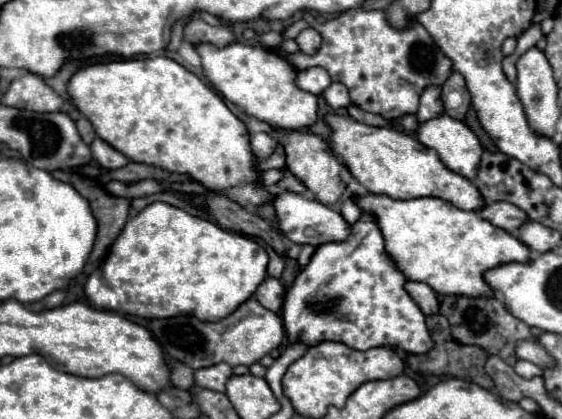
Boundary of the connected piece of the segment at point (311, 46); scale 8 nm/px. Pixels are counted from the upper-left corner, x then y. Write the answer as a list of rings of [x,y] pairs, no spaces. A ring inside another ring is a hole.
[[[313,28],[301,30],[295,40],[297,40],[301,52],[305,52],[305,54],[315,54],[319,50],[319,46],[321,46],[321,34],[317,30],[313,30]]]

